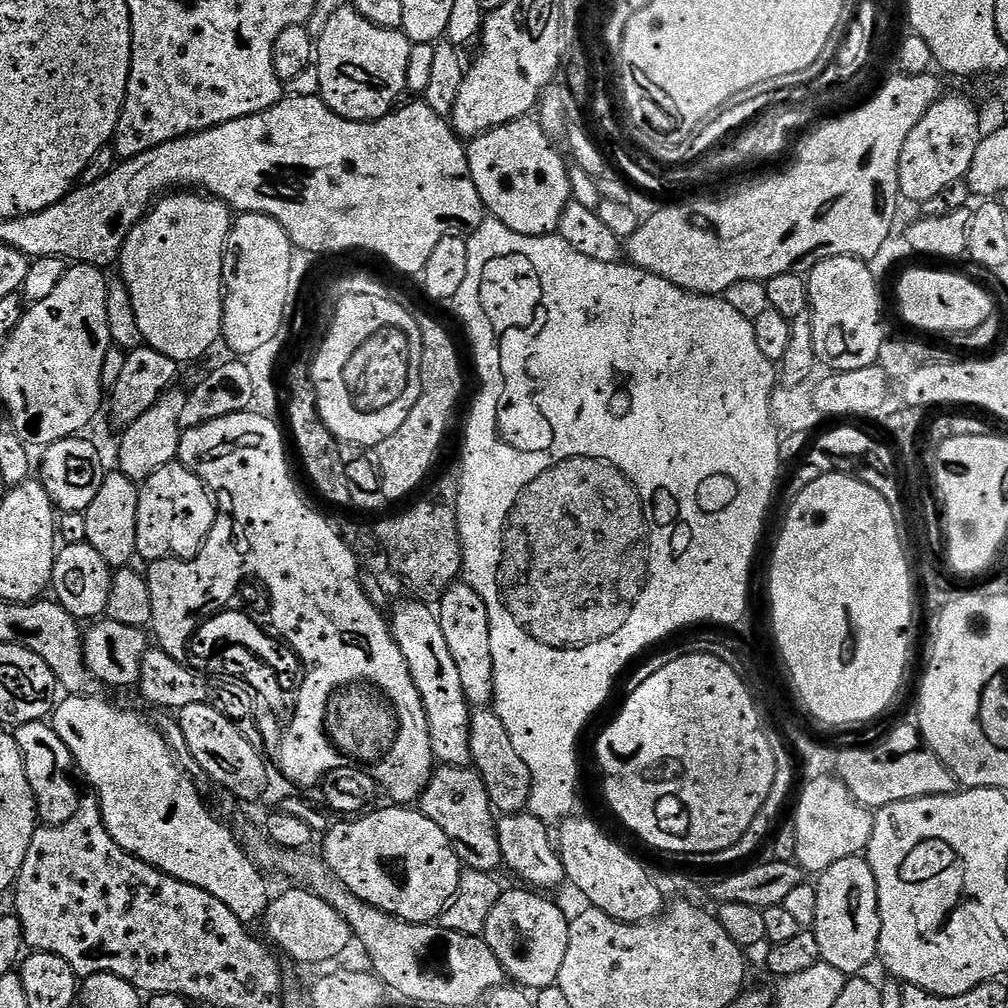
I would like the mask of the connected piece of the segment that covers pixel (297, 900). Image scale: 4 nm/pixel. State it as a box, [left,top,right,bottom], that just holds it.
[262,886,354,966]

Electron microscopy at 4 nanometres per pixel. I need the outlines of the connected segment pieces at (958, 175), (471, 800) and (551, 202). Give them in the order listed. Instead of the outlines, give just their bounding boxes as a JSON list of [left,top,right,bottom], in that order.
[[898,95,982,205],[418,764,503,873],[467,118,573,236]]

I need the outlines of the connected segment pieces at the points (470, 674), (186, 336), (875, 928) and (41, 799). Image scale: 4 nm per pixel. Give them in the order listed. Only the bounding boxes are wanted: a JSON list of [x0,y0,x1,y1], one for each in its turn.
[[439,582,495,709],[118,190,233,366],[814,855,880,978],[14,720,82,826]]

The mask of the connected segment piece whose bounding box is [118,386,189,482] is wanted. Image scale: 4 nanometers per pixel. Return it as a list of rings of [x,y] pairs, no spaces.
[[[173,386],[167,392],[162,393],[158,402],[142,414],[135,422],[123,429],[124,437],[120,440],[120,464],[119,471],[126,473],[129,478],[137,482],[143,482],[151,478],[162,466],[173,463],[180,454],[180,419],[182,409],[186,406],[189,393]]]

